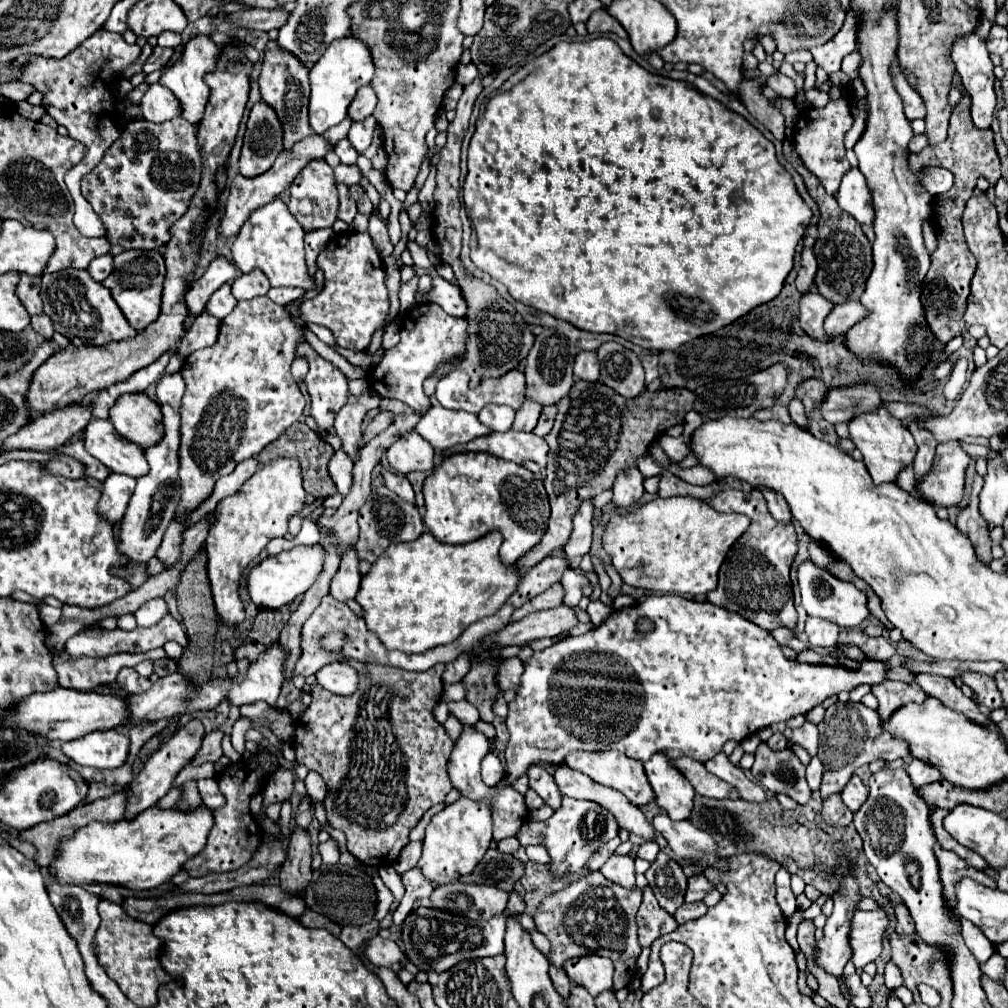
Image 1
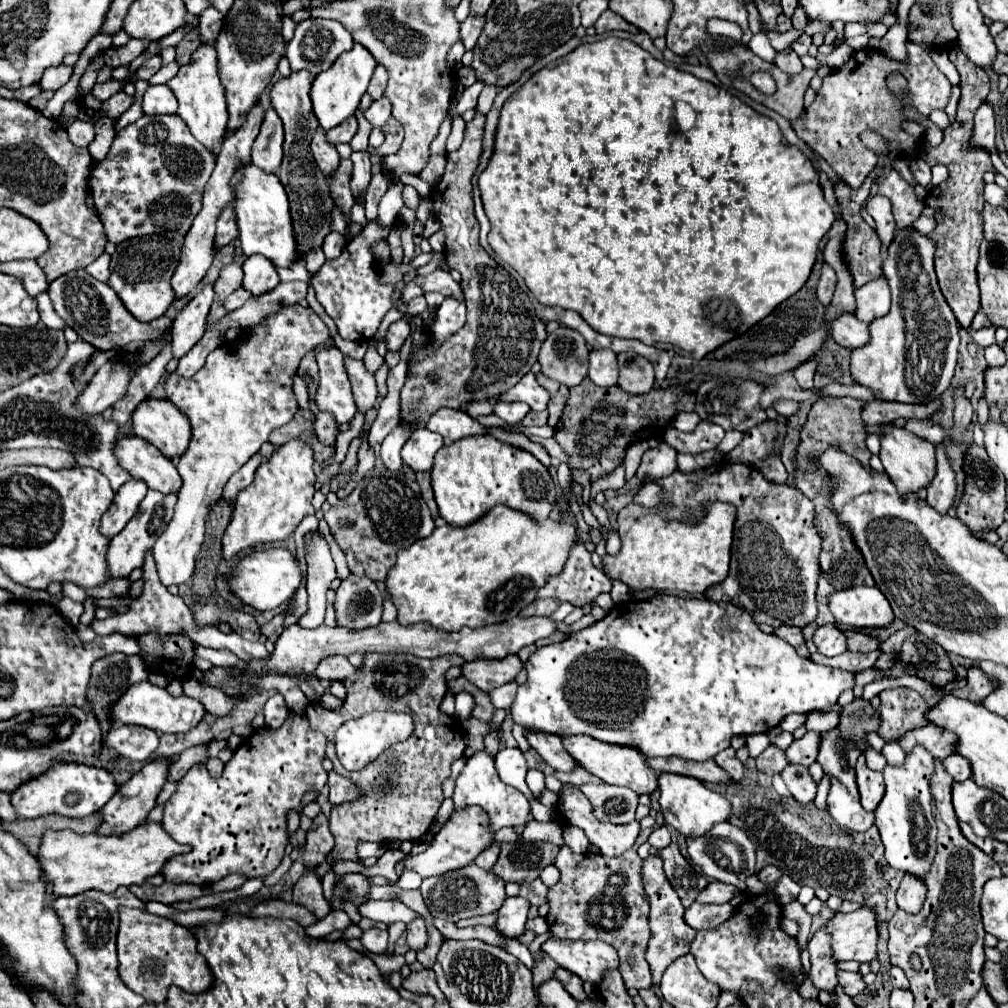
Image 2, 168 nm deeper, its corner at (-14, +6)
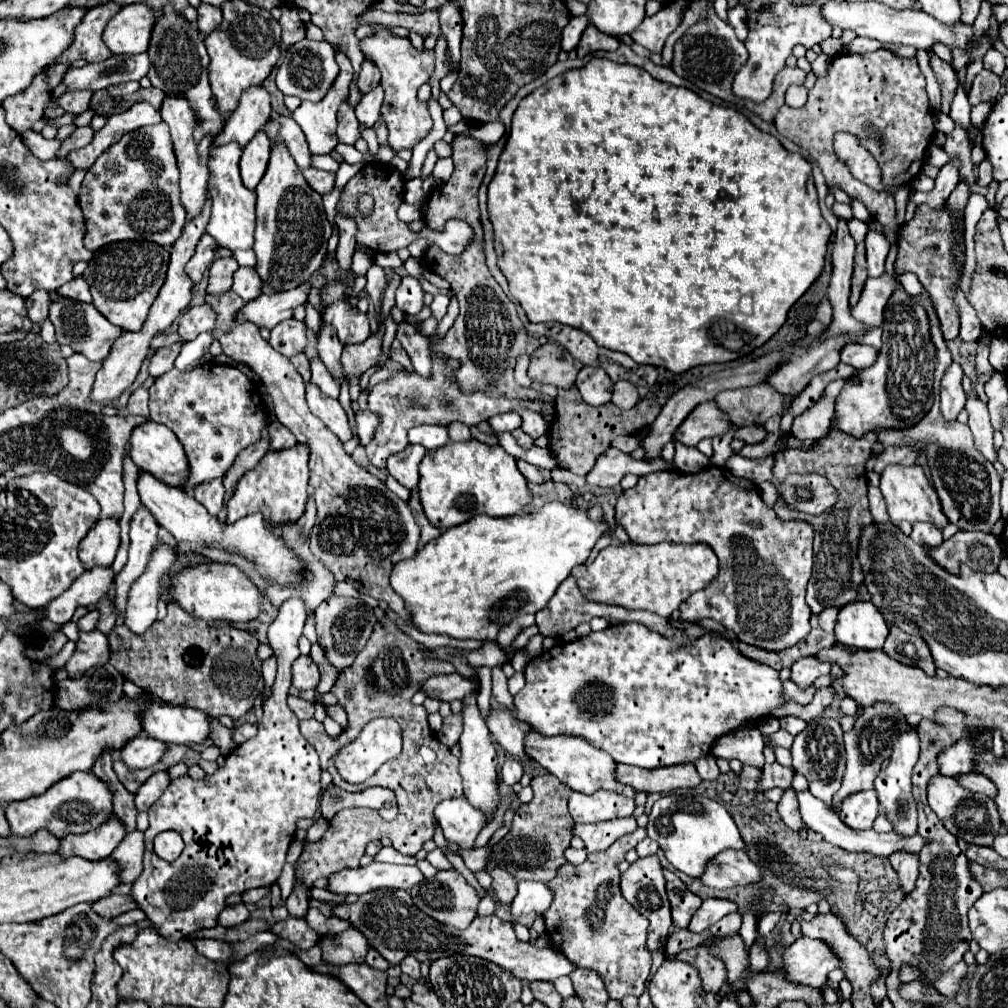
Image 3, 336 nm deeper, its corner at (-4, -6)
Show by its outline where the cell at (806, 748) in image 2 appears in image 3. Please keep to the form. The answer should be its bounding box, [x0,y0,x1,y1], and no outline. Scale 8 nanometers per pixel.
[760,763,794,791]

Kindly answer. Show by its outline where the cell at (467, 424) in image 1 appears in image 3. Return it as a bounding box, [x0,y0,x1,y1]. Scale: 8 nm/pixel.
[408,425,450,449]

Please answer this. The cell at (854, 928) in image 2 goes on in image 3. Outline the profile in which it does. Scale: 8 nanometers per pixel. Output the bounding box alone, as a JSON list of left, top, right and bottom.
[782,937,840,987]

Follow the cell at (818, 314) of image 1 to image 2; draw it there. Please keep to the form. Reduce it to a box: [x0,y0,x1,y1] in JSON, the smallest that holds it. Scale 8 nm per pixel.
[832,313,868,349]

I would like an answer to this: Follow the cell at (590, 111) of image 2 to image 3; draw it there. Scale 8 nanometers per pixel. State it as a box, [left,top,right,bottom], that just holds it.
[488,57,830,373]

